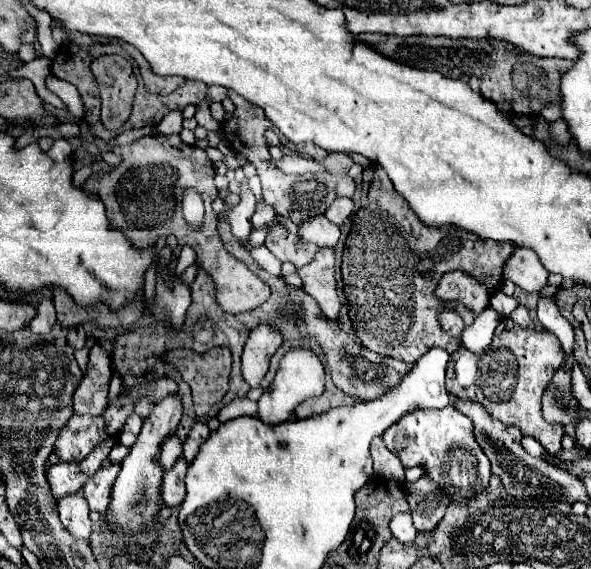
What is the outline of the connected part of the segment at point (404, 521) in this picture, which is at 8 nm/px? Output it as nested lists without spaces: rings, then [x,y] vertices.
[[[410,514],[394,516],[392,522],[390,522],[390,530],[392,530],[392,536],[396,540],[400,540],[402,544],[410,544],[418,536],[418,530],[414,528]]]

